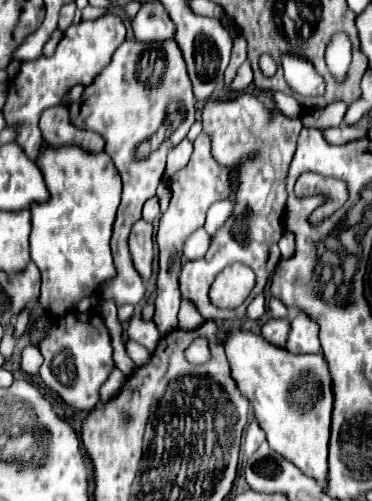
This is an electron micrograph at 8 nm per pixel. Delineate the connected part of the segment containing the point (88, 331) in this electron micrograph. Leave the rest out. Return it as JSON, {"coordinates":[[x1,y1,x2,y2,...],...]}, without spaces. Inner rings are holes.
{"coordinates":[[67,312,59,316,49,338,39,344,39,350,45,358,39,370,41,380,73,410,91,410,99,402,101,384,113,370,111,338,101,316,79,312]]}

